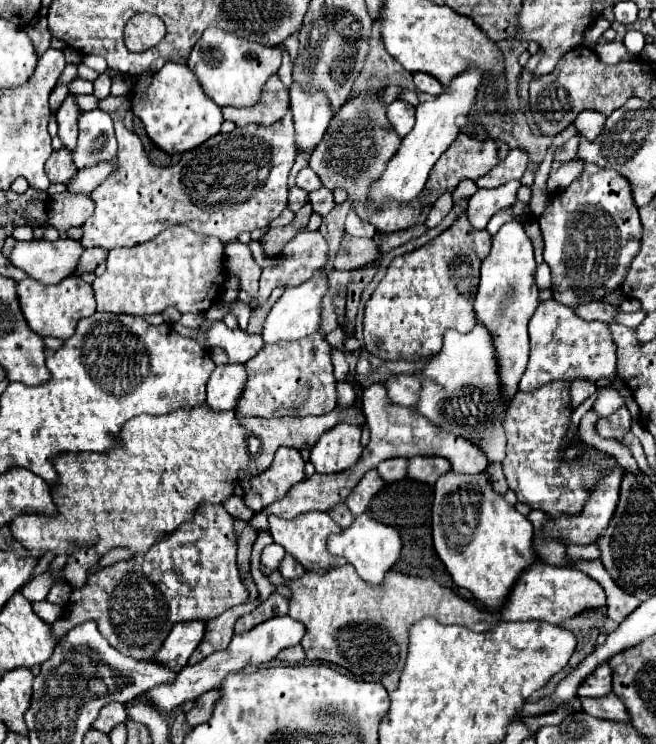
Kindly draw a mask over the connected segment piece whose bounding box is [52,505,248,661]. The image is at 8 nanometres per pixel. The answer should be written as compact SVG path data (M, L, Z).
M202 505L192 521L180 525L172 537L156 541L146 555L140 553L128 561L102 567L96 573L90 573L82 587L74 587L70 593L68 613L52 625L52 639L60 641L68 629L74 629L84 621L98 621L96 625L100 633L116 651L134 657L136 661L154 661L156 651L160 651L160 645L166 641L174 623L192 619L210 621L226 609L248 601L248 591L240 581L240 571L236 565L236 551L234 517L222 505Z

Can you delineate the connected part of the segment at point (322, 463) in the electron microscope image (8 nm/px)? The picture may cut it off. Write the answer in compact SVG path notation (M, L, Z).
M340 421L328 429L310 449L310 461L316 471L338 473L352 467L362 453L360 433L362 429L348 421Z

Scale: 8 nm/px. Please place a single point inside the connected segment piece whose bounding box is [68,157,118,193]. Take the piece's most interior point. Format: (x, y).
(87, 179)

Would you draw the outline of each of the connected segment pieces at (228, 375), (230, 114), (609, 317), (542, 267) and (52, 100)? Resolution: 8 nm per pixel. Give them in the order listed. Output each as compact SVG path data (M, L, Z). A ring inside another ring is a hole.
M218 365L206 383L206 401L212 409L224 411L234 409L244 393L246 385L246 365Z
M274 73L266 81L266 85L262 89L262 97L256 105L244 107L244 109L236 109L236 107L222 109L224 119L234 121L236 127L246 127L250 123L272 125L272 123L280 121L286 113L288 113L288 91L282 85L278 73Z
M590 301L590 303L584 303L584 305L576 305L572 307L572 311L586 319L586 321L604 321L604 323L612 323L614 321L614 313L616 313L616 307L608 305L608 303L602 303L602 301Z
M546 263L538 265L535 273L535 282L538 289L550 289L551 283L551 270Z
M69 83L56 86L49 96L49 103L52 110L57 110L69 93Z

